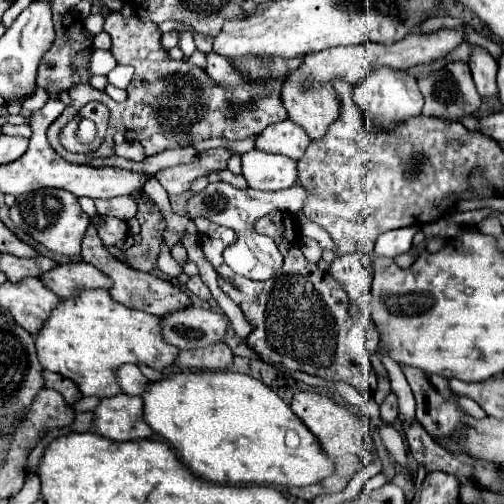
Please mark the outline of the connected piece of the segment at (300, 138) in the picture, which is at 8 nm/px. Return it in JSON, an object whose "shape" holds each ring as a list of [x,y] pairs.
{"shape":[[[285,119],[285,121],[269,125],[255,139],[255,149],[267,151],[267,153],[281,153],[281,155],[297,161],[303,157],[309,143],[311,141],[307,139],[307,133],[299,125]]]}

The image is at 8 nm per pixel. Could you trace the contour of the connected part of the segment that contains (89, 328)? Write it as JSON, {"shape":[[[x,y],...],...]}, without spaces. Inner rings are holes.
{"shape":[[[87,289],[79,297],[65,299],[55,307],[43,329],[35,335],[35,347],[47,371],[73,379],[85,397],[97,395],[101,399],[121,393],[115,377],[121,365],[133,363],[163,371],[179,355],[179,349],[163,339],[159,317],[129,309],[97,289]]]}

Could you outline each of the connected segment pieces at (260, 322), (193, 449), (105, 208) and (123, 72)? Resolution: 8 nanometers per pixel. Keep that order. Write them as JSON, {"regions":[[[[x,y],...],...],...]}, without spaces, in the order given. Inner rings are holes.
{"regions":[[[[271,213],[257,221],[257,233],[269,235],[285,261],[279,275],[295,277],[295,279],[268,279],[253,281],[240,276],[223,265],[223,249],[227,249],[229,239],[238,238],[237,233],[227,227],[215,223],[195,223],[199,229],[199,239],[207,261],[219,273],[219,287],[225,295],[229,295],[243,311],[245,319],[251,323],[253,331],[247,339],[247,345],[267,363],[279,363],[295,371],[305,371],[309,375],[317,375],[329,381],[343,379],[337,371],[337,343],[345,337],[353,325],[353,317],[349,315],[349,299],[343,287],[331,277],[331,273],[321,273],[315,263],[309,263],[299,247],[299,225],[295,235],[295,221],[289,213]]],[[[181,371],[159,383],[149,383],[143,401],[143,417],[149,427],[175,447],[195,475],[209,482],[307,487],[335,471],[335,463],[323,453],[307,425],[277,393],[249,375]],[[289,429],[299,435],[297,447],[285,443]]],[[[127,195],[127,197],[113,197],[113,199],[97,199],[97,213],[119,213],[118,215],[124,216],[122,220],[129,220],[135,217],[137,213],[137,203]]],[[[118,64],[107,77],[109,77],[109,83],[113,83],[115,87],[119,89],[125,89],[133,77],[134,68],[131,65]]]]}

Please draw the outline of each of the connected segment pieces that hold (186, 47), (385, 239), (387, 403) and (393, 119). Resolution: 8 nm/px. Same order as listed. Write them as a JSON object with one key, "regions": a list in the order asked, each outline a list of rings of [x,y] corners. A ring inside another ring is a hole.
{"regions":[[[[189,32],[180,33],[180,41],[178,46],[183,51],[184,60],[188,60],[196,50],[193,34]]],[[[409,225],[409,227],[395,229],[395,231],[387,231],[387,233],[379,235],[377,245],[375,245],[375,255],[397,257],[401,253],[407,253],[411,249],[411,241],[413,241],[413,235],[417,231],[419,231],[419,227]]],[[[391,391],[387,397],[385,397],[385,401],[383,401],[383,405],[381,405],[381,419],[385,421],[385,423],[393,423],[395,419],[397,419],[397,397],[395,397],[395,393]]],[[[373,69],[365,81],[361,81],[361,85],[355,87],[353,91],[353,101],[357,103],[357,107],[363,111],[363,119],[369,127],[381,127],[381,129],[389,129],[393,125],[405,123],[409,117],[421,115],[423,109],[423,95],[417,87],[417,81],[397,69]]]]}

